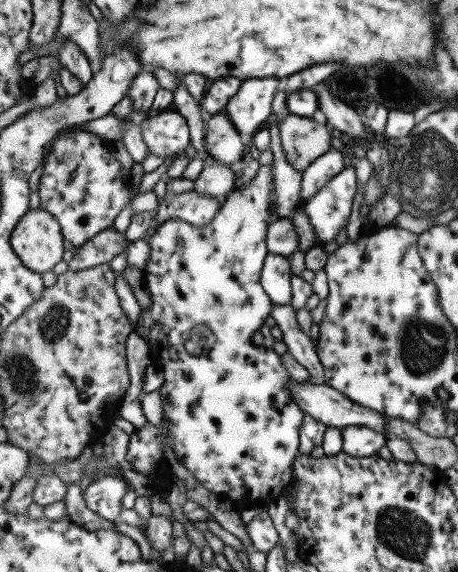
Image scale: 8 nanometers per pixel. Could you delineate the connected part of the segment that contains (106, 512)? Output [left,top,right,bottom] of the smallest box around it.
[82,476,129,525]

